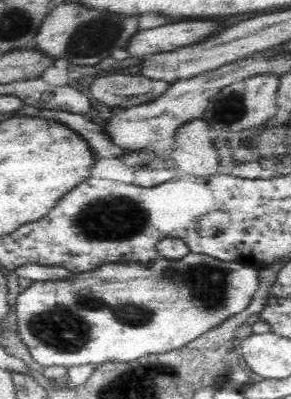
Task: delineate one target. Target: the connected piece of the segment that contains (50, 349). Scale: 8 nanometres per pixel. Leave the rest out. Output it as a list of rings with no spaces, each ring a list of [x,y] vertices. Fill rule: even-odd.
[[[188,253],[182,259],[159,257],[148,265],[137,261],[104,263],[98,269],[76,273],[66,279],[36,281],[20,291],[16,300],[16,329],[35,363],[50,366],[100,365],[107,362],[131,362],[145,355],[180,349],[224,323],[232,315],[245,311],[260,287],[258,267],[214,259],[209,255]]]

